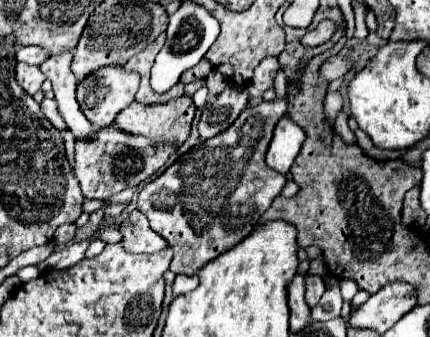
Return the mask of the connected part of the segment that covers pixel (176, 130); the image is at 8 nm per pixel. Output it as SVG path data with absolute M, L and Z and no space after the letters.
M179 97L175 101L169 101L165 105L143 105L133 101L125 111L121 111L115 119L115 129L131 133L131 135L143 135L155 143L155 147L161 147L165 143L173 143L177 147L183 145L183 141L189 137L191 121L195 117L195 105L191 97Z

